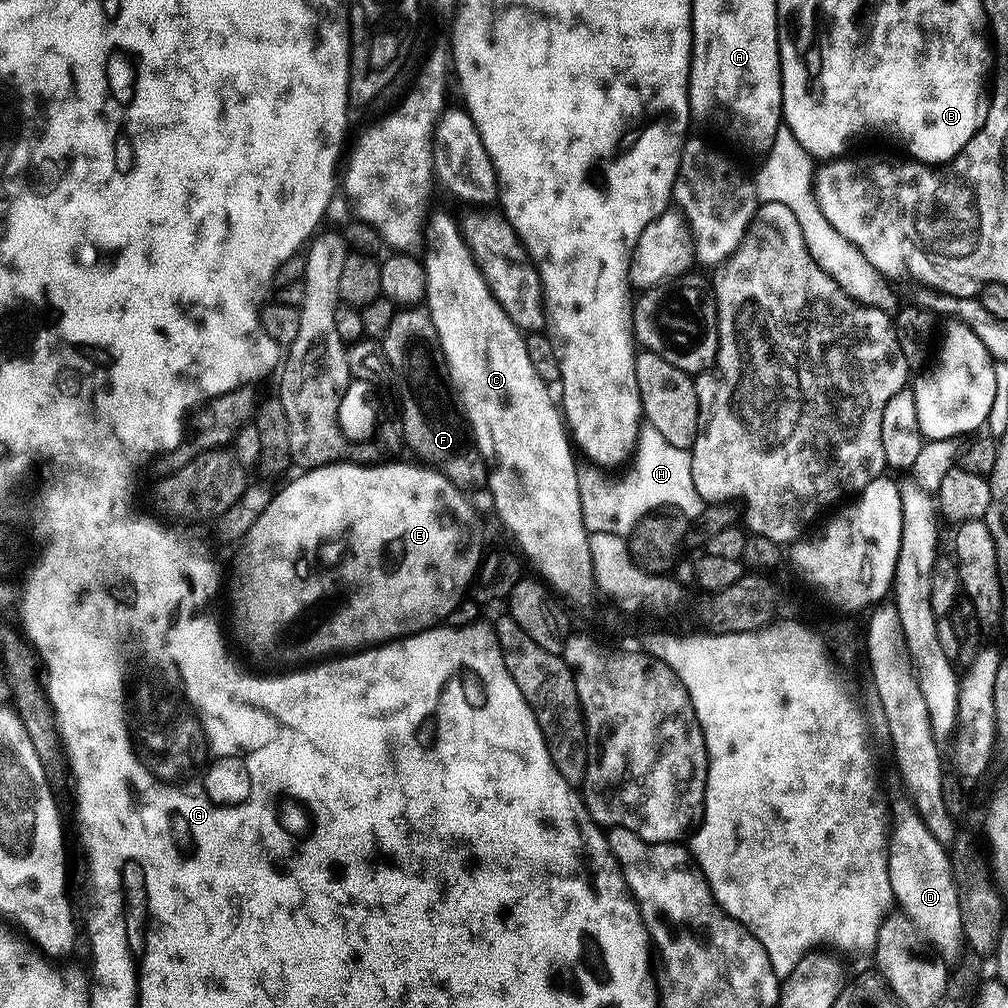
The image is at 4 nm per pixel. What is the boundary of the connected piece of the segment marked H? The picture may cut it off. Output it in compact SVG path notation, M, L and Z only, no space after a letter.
M651 426L641 427L634 445L634 459L632 469L625 471L623 477L625 484L618 488L604 488L596 484L596 488L584 488L584 495L580 497L582 518L584 526L589 533L609 532L627 537L628 533L644 519L645 516L669 509L675 510L679 515L689 518L699 518L706 501L700 497L694 486L692 461L689 453L678 446L670 446L662 434Z

